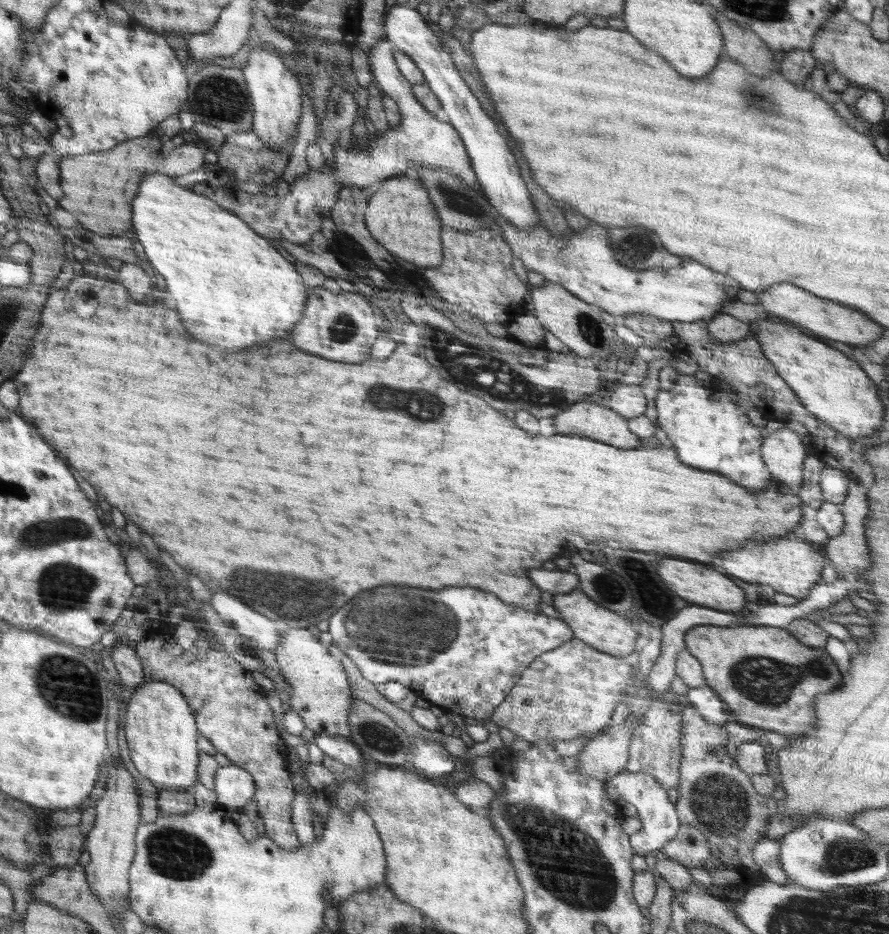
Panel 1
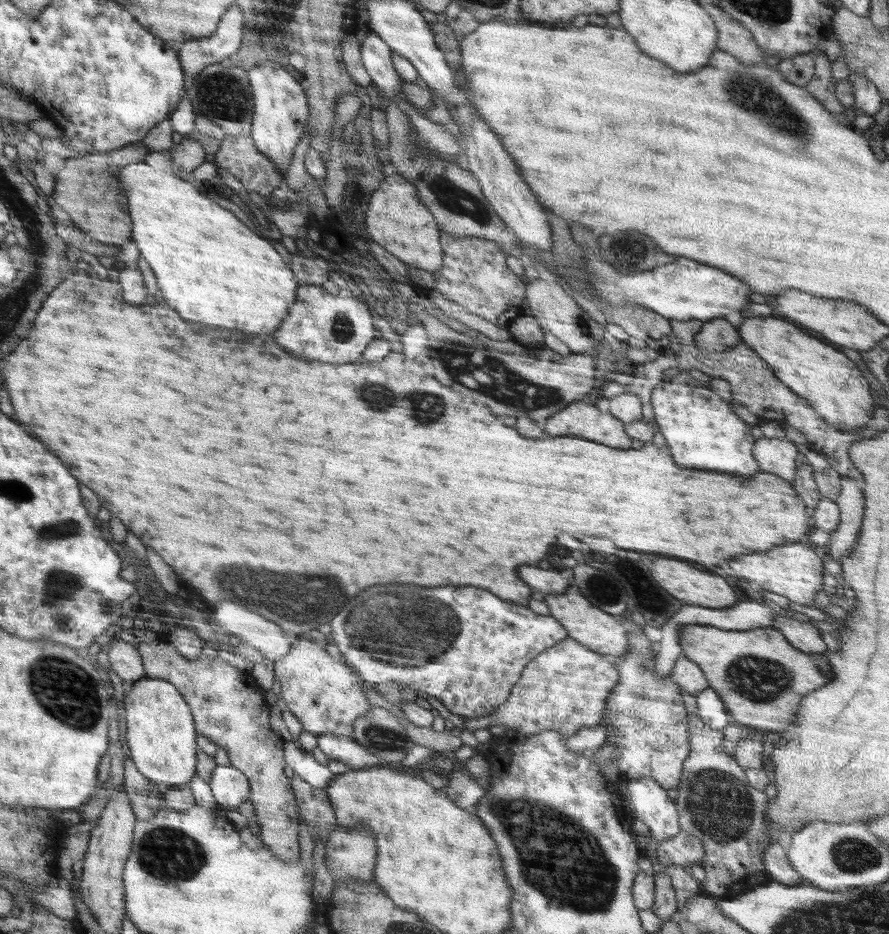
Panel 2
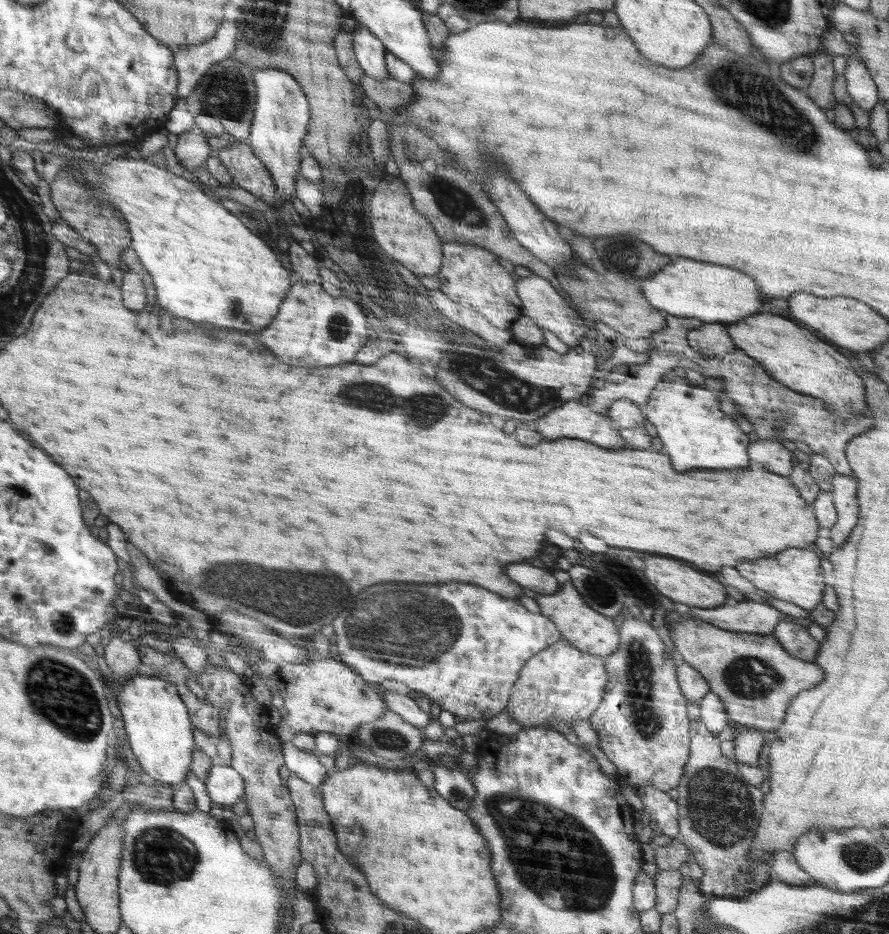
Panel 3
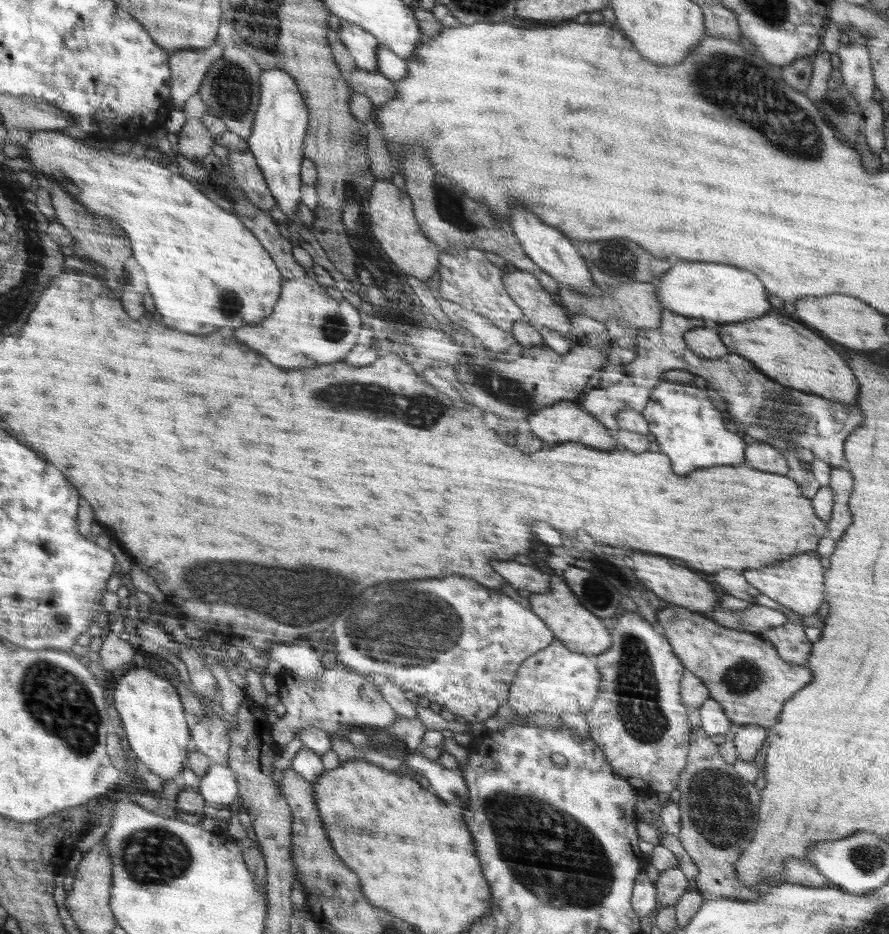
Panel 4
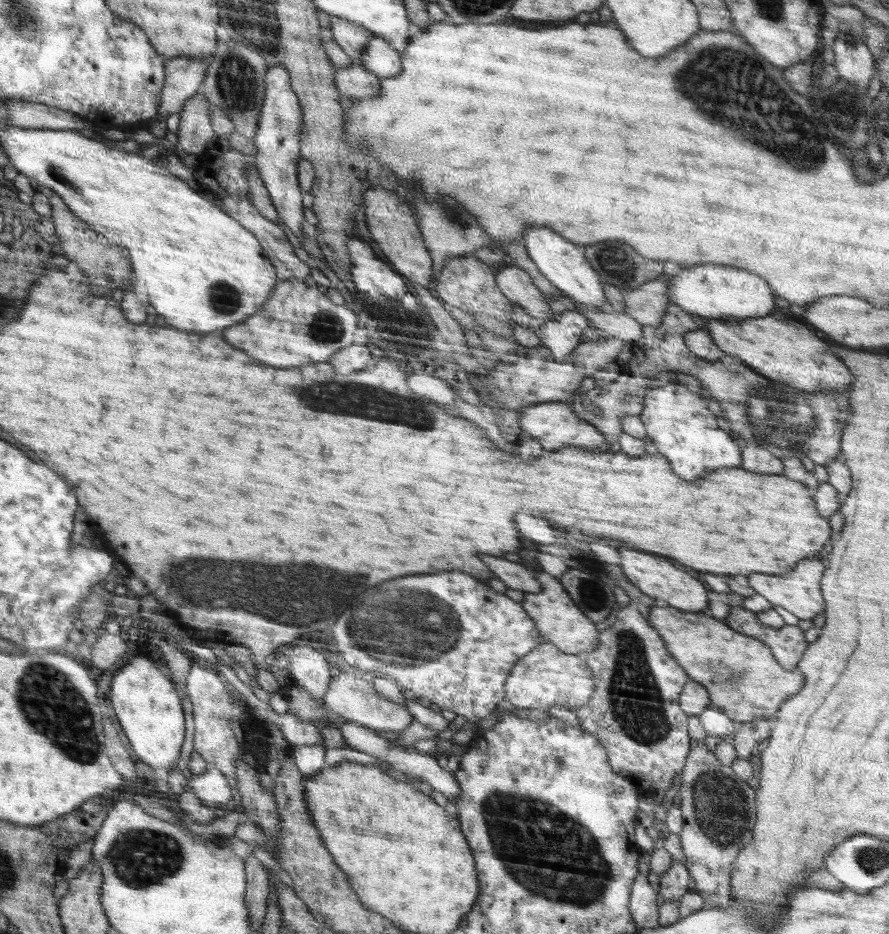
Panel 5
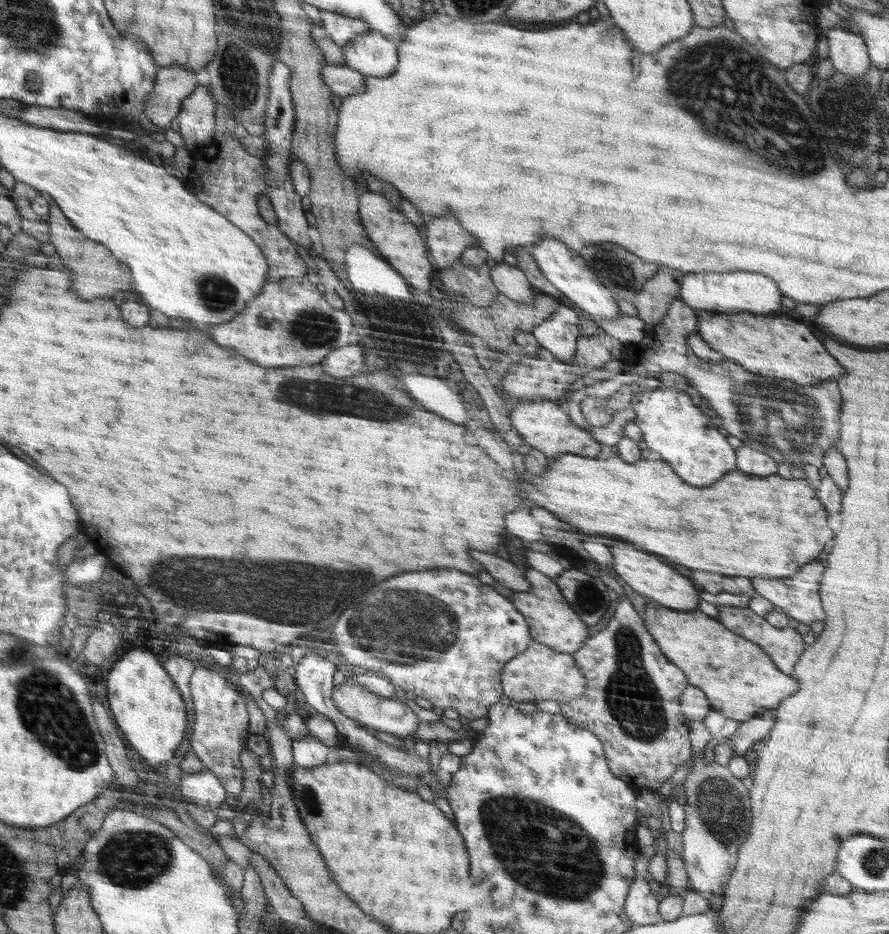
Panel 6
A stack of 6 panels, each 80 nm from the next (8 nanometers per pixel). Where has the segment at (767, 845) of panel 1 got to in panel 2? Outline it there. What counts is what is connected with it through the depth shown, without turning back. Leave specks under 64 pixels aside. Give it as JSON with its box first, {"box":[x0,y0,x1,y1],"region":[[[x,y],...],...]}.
{"box":[762,839,800,885],"region":[[[775,839],[766,847],[762,853],[762,862],[766,866],[766,872],[772,881],[780,882],[784,885],[799,885],[800,874],[794,872],[787,859],[786,850],[782,848],[782,841]]]}

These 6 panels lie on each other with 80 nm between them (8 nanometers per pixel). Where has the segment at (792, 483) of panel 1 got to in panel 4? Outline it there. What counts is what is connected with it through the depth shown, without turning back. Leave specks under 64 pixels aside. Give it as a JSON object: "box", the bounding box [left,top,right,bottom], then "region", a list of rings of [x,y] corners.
{"box":[746,442,789,475],"region":[[[768,442],[750,444],[750,450],[746,450],[746,464],[771,474],[786,475],[789,470],[784,455]]]}

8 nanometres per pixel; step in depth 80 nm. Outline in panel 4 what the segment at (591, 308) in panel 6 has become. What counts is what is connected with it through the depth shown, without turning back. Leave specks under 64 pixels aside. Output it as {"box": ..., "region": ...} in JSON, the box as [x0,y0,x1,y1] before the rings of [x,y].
{"box":[508,206,595,294],"region":[[[514,206],[508,222],[510,222],[510,226],[518,237],[521,247],[528,255],[528,258],[535,262],[544,272],[554,277],[559,286],[573,288],[573,290],[581,292],[581,294],[591,292],[591,288],[595,286],[595,283],[592,280],[586,261],[578,254],[580,250],[576,250],[576,246],[566,236],[562,236],[560,230],[542,224],[538,220],[538,216],[534,216],[528,210],[524,210],[524,206]]]}

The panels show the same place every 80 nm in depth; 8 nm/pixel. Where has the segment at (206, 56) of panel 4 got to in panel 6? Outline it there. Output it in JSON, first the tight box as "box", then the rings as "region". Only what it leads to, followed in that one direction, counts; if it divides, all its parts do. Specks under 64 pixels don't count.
{"box":[144,64,197,129],"region":[[[174,64],[162,68],[162,74],[157,74],[153,89],[146,95],[144,116],[155,127],[169,129],[183,100],[197,86],[196,72],[186,66]]]}

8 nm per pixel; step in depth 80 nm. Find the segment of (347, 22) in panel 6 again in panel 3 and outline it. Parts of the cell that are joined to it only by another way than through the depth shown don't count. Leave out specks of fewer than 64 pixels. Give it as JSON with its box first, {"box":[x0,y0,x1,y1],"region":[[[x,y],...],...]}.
{"box":[351,25,390,80],"region":[[[362,25],[351,33],[351,38],[356,60],[365,74],[376,80],[390,77],[384,58],[388,52],[385,43]]]}

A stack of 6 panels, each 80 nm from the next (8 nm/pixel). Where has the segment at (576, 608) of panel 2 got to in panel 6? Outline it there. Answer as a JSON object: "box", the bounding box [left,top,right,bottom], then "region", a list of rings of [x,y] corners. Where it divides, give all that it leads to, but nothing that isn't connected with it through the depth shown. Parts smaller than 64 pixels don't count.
{"box":[509,568,590,654],"region":[[[532,568],[523,570],[523,575],[531,584],[530,588],[526,592],[512,591],[509,599],[528,620],[532,628],[533,642],[553,647],[558,652],[574,654],[590,638],[590,626],[581,621],[581,616],[566,602],[560,587],[549,575]]]}

